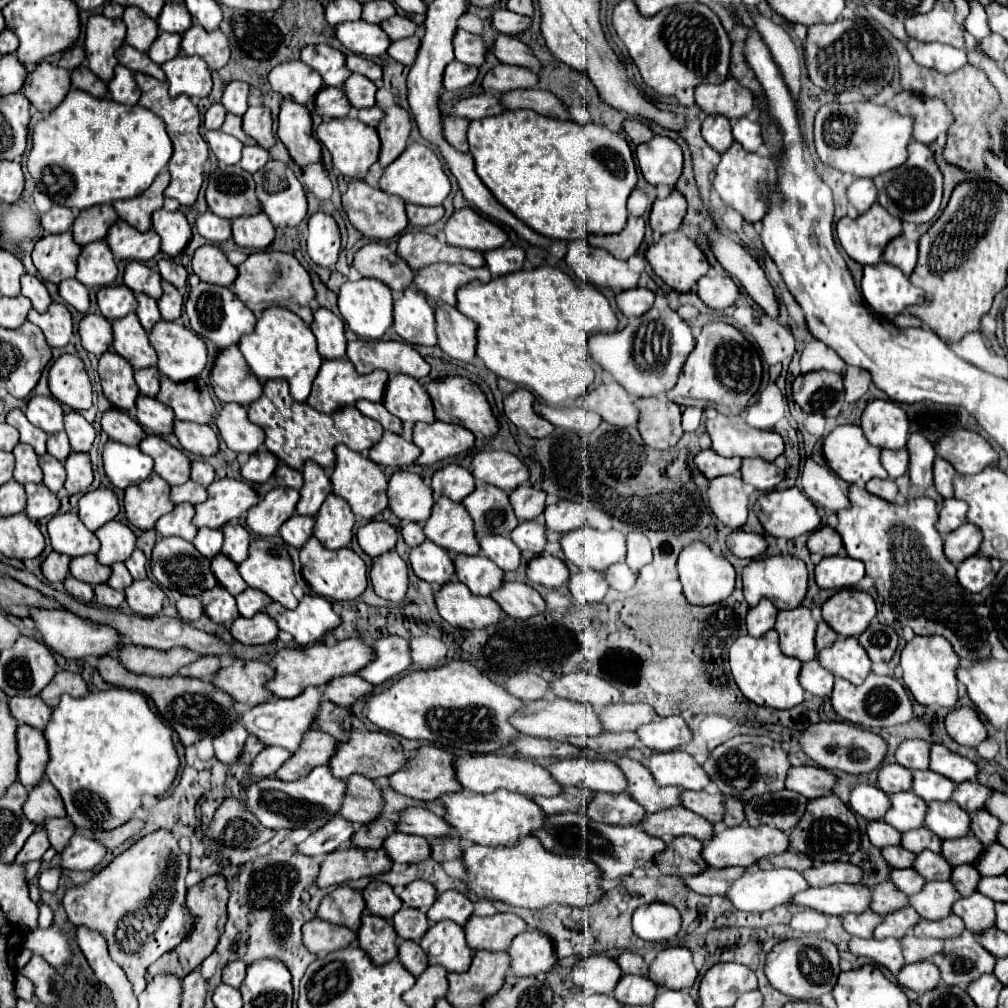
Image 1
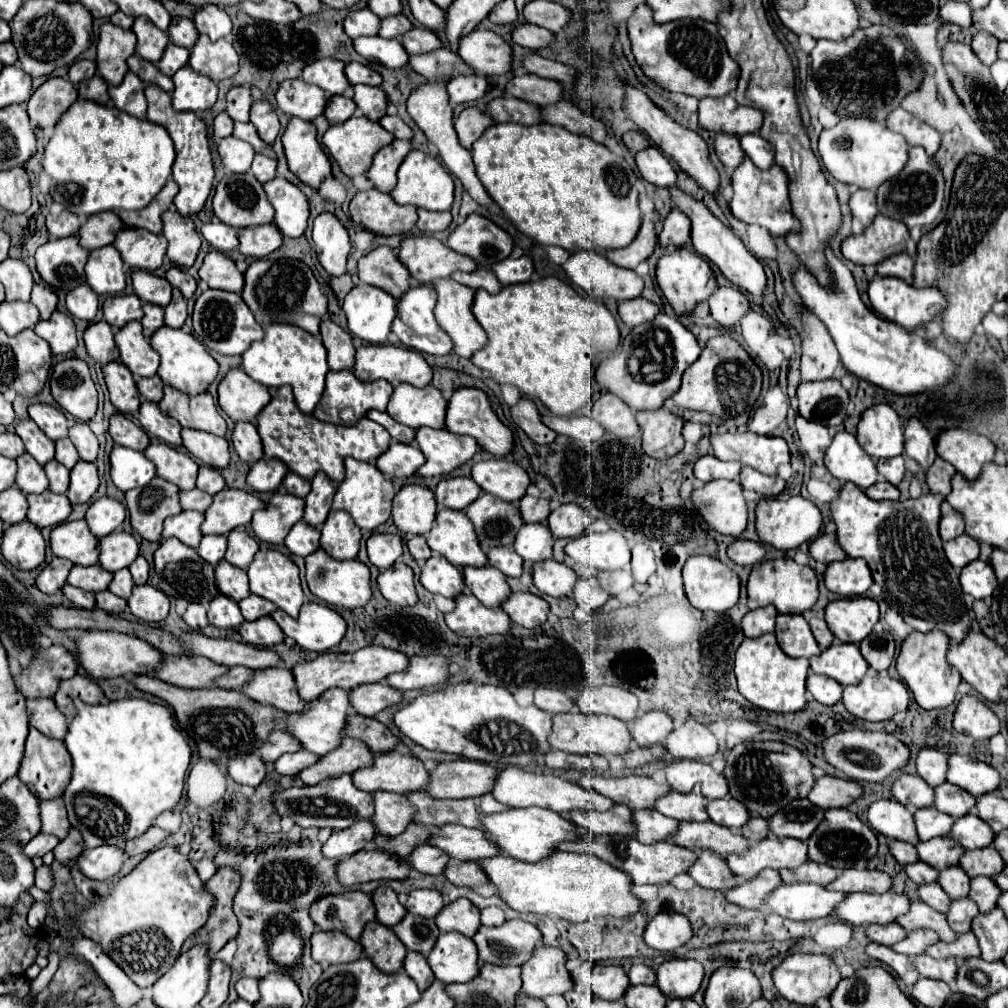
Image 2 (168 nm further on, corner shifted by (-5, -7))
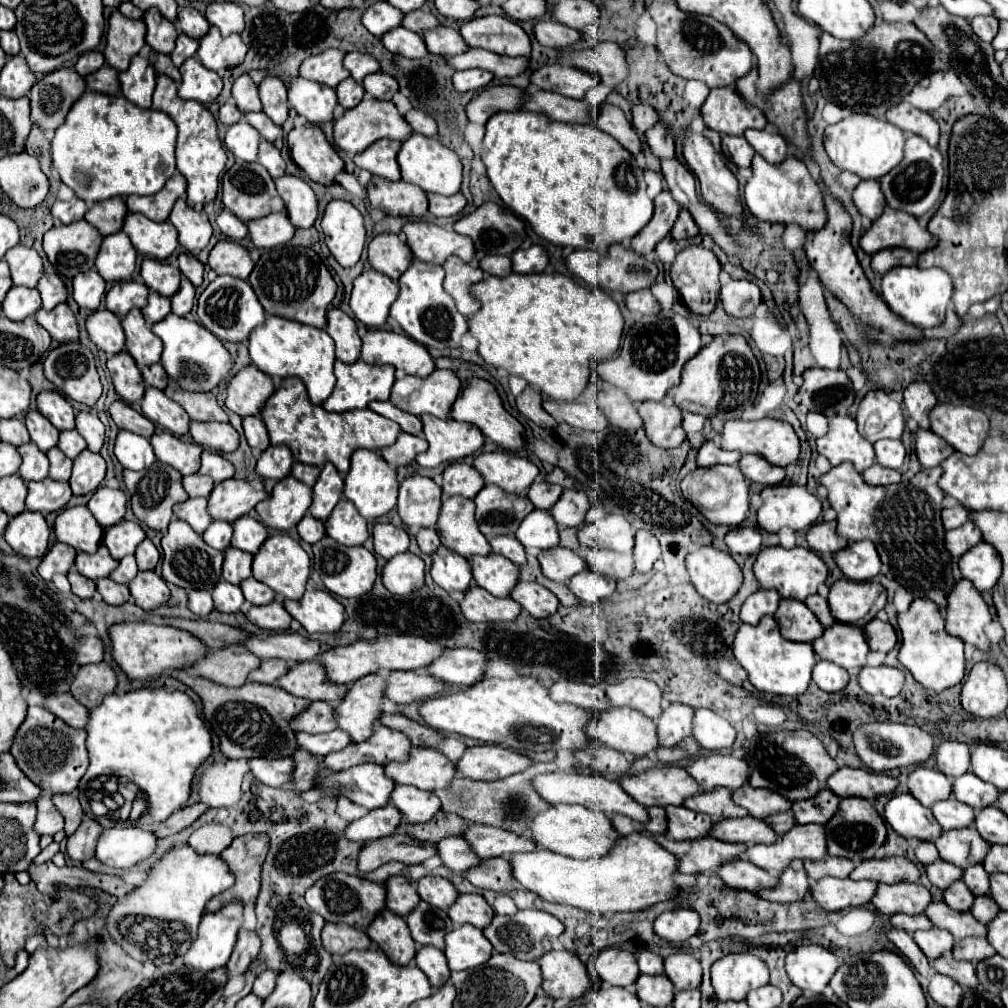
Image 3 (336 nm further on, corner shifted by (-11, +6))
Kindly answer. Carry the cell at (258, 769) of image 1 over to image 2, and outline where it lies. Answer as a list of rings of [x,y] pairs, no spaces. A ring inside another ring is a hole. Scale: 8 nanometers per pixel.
[[[297,750],[297,752],[289,752],[283,754],[277,762],[275,762],[275,770],[281,776],[297,776],[301,770],[309,768],[311,764],[315,764],[319,760],[317,754],[309,752],[309,750]]]

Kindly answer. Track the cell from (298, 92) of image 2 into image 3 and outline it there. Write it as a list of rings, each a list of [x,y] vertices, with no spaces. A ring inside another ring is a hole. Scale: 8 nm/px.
[[[295,77],[289,85],[289,105],[309,123],[321,125],[333,121],[333,107],[337,105],[335,89],[323,87],[311,79]]]

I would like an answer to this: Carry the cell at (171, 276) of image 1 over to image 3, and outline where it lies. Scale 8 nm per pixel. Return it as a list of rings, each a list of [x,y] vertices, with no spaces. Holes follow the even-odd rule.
[[[181,253],[179,255],[179,269],[195,287],[199,287],[203,283],[203,263],[199,263],[193,255]]]

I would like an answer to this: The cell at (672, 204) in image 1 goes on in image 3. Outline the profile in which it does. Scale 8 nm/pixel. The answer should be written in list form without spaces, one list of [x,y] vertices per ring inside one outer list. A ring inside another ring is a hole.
[[[681,209],[677,221],[675,221],[673,229],[671,229],[671,237],[679,241],[679,239],[691,239],[691,237],[695,237],[697,233],[699,233],[699,227],[697,227],[697,223],[693,221],[691,213],[689,213],[687,209]]]

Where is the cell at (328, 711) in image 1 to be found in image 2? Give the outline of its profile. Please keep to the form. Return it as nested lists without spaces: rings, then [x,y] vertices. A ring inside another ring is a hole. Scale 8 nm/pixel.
[[[349,714],[345,734],[351,738],[361,738],[371,748],[373,754],[391,752],[397,750],[397,746],[401,746],[401,740],[393,736],[385,724],[361,714]]]

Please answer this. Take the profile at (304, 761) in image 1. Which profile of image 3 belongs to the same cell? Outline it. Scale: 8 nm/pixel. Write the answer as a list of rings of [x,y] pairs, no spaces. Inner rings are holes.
[[[375,723],[373,735],[363,743],[351,743],[341,751],[329,753],[323,763],[331,771],[343,771],[347,767],[359,763],[389,763],[389,761],[405,761],[411,749],[409,739],[399,733]]]

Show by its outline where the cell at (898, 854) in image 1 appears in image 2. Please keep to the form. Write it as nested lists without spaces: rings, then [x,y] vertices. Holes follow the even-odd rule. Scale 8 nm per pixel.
[[[917,862],[917,864],[907,864],[905,866],[907,876],[915,882],[915,884],[923,884],[923,882],[935,882],[937,880],[937,870],[929,868],[929,864],[925,862]]]

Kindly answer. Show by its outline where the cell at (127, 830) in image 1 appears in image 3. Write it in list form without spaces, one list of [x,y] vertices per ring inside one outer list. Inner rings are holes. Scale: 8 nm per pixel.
[[[195,803],[191,807],[183,807],[179,811],[175,811],[173,815],[169,815],[163,823],[155,825],[155,835],[157,837],[167,837],[167,835],[173,835],[185,827],[189,827],[199,815],[203,815],[203,811],[207,811],[207,805],[203,807],[203,803]]]

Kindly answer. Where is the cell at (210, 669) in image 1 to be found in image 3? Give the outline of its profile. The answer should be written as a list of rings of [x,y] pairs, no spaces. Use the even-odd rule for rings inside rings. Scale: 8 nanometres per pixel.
[[[267,659],[261,663],[261,667],[257,667],[255,671],[251,671],[249,681],[259,681],[259,683],[275,683],[285,671],[289,669],[289,665],[285,661],[279,659]]]

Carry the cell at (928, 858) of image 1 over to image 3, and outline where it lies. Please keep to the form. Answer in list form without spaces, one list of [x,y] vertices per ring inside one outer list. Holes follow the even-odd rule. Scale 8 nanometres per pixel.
[[[981,863],[963,869],[963,883],[975,893],[975,895],[987,895],[989,893],[989,875],[983,869]]]

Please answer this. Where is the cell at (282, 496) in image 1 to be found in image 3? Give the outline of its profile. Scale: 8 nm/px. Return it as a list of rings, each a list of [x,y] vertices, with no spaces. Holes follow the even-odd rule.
[[[295,477],[281,479],[271,495],[261,501],[255,509],[263,525],[287,531],[295,527],[311,505],[311,487],[297,481]]]

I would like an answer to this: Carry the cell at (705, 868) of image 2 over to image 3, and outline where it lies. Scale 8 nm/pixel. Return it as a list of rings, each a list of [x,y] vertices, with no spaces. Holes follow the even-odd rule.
[[[735,859],[731,863],[723,863],[723,867],[717,869],[717,875],[735,889],[747,889],[751,893],[757,893],[763,887],[773,887],[777,883],[777,877],[763,871],[761,867],[755,867],[749,861]]]

